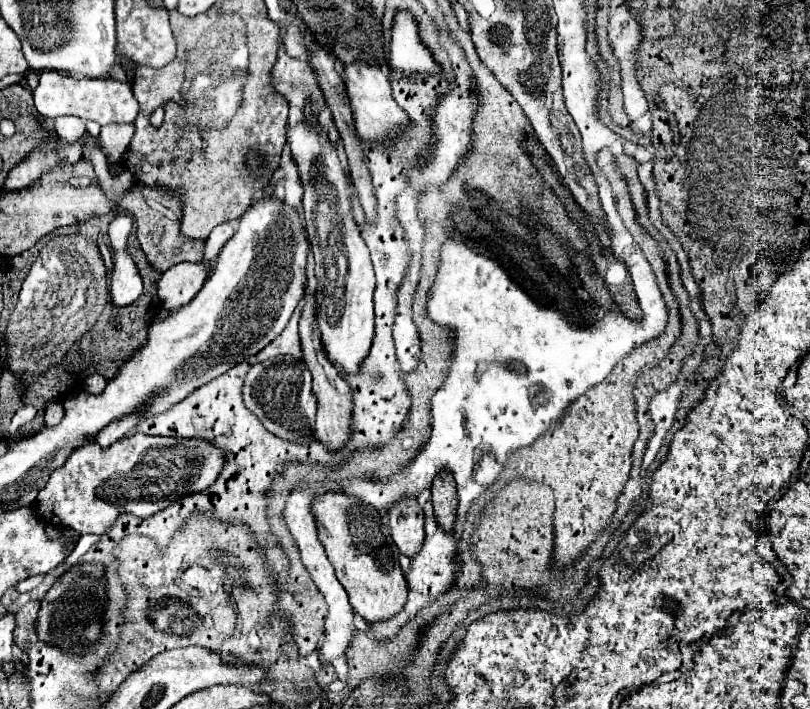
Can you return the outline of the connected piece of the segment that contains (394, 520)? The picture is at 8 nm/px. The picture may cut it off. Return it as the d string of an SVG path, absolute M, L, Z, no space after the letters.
M401 498L389 508L387 516L393 542L405 556L413 558L413 554L417 554L425 538L423 510L419 502L415 498Z

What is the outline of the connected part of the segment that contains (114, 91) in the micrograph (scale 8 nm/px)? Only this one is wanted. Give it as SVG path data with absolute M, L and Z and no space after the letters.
M43 70L39 76L39 86L33 90L33 98L35 108L47 118L77 116L81 120L95 120L97 124L105 126L111 122L133 122L139 114L131 86L113 78L73 78L61 72Z

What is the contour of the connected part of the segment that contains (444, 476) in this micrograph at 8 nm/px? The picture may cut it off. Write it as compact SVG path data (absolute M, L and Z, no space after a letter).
M441 472L435 476L431 494L433 494L431 502L435 508L437 524L445 526L445 530L451 530L457 516L457 490L451 472Z

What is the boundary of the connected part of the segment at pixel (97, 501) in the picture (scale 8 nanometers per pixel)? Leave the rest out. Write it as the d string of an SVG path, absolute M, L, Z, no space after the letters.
M137 432L131 438L119 440L109 450L101 450L93 440L81 450L75 450L69 456L69 462L65 462L65 466L61 466L61 470L57 470L57 474L49 478L49 482L37 496L37 516L41 518L41 522L49 526L73 526L73 530L81 530L81 534L103 534L111 528L111 524L117 520L121 512L133 512L139 518L149 518L155 512L177 502L181 496L207 490L217 480L221 464L223 454L219 450L213 450L209 442L177 442L177 438L153 438Z

